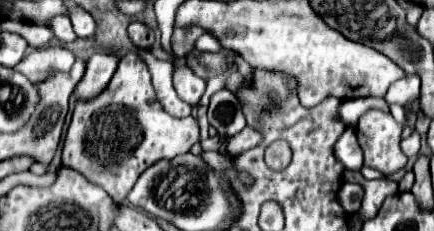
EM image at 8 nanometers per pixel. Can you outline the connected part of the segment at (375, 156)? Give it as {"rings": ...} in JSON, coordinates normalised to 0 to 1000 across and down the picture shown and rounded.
{"rings":[[[878,476],[841,485],[823,537],[823,597],[827,597],[827,632],[836,641],[836,667],[841,667],[841,719],[864,727],[864,736],[882,745],[887,762],[901,762],[906,745],[929,736],[938,710],[938,675],[929,667],[929,649],[919,632],[919,589],[933,545],[938,537],[929,537],[919,554],[919,537],[896,494],[878,485]]]}

